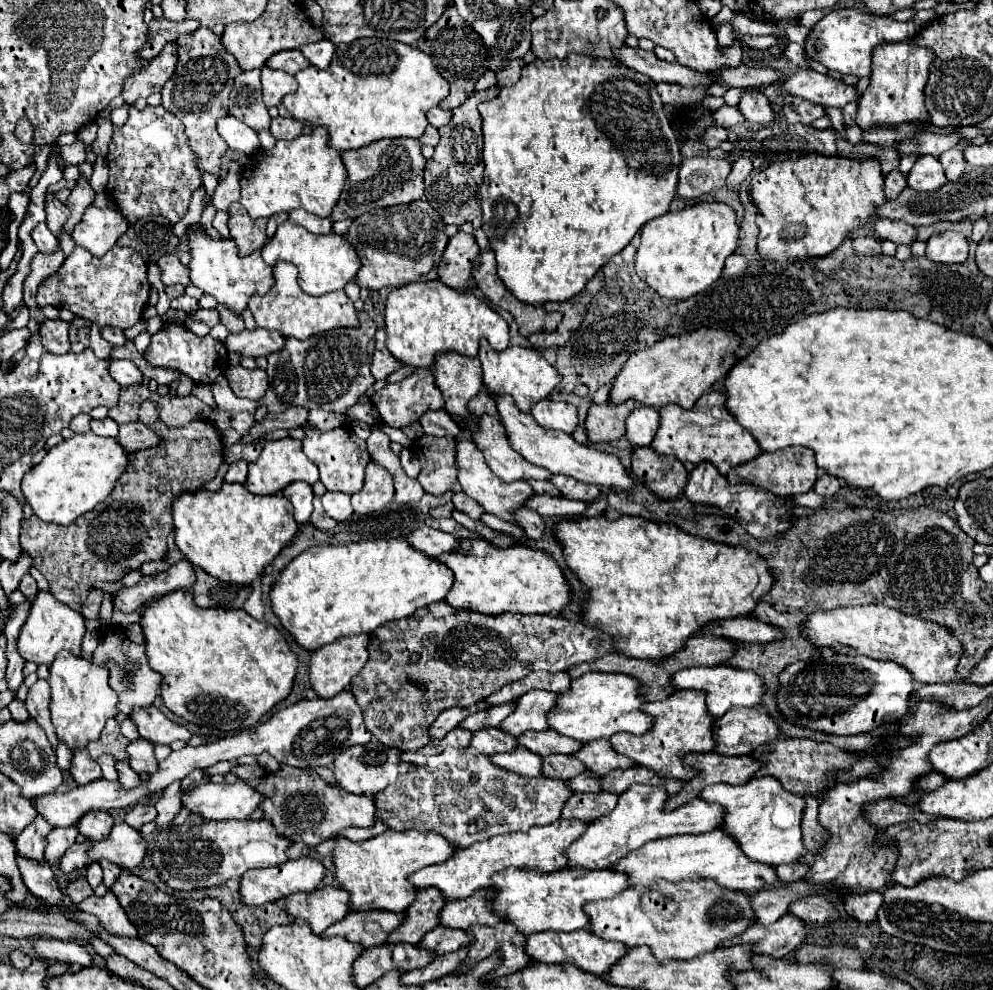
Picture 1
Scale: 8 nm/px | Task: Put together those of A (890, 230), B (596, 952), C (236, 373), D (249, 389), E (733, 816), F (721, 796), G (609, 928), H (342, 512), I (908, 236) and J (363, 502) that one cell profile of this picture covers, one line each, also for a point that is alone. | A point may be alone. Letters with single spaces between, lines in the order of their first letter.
A I
B
C D
E F
G
H
J

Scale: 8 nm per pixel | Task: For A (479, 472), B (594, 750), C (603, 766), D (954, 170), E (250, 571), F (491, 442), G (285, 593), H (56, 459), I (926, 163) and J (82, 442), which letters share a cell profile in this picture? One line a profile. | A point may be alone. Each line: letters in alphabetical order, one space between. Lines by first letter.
A
B C
D
E
F
G
H J
I

